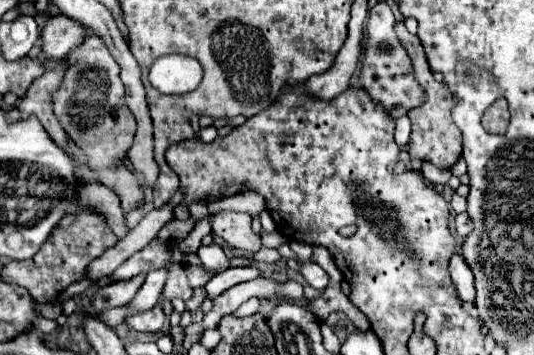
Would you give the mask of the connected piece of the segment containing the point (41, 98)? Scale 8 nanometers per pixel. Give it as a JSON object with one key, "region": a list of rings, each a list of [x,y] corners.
{"region":[[[67,57],[63,61],[57,61],[55,65],[49,65],[45,69],[45,73],[41,77],[37,77],[37,81],[31,83],[25,99],[19,99],[19,103],[17,103],[17,107],[21,109],[21,117],[35,115],[41,121],[41,125],[47,129],[51,139],[65,151],[67,151],[67,147],[65,147],[67,133],[61,129],[51,105],[53,105],[53,93],[57,91],[57,85],[63,81],[67,67],[69,67]]]}

